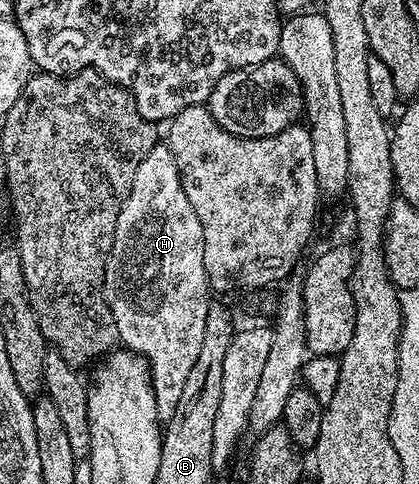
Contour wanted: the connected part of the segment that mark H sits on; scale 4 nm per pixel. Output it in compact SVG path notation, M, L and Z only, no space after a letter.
M168 142L155 144L151 153L139 161L139 169L135 169L135 181L119 213L105 266L105 300L115 317L118 340L148 363L157 418L167 421L175 413L175 405L179 405L183 393L183 381L187 381L187 373L191 373L191 365L199 357L211 302L207 273L203 269L203 229L199 217L195 217L195 209L191 209L191 201L187 201L187 193L183 193L179 169Z

